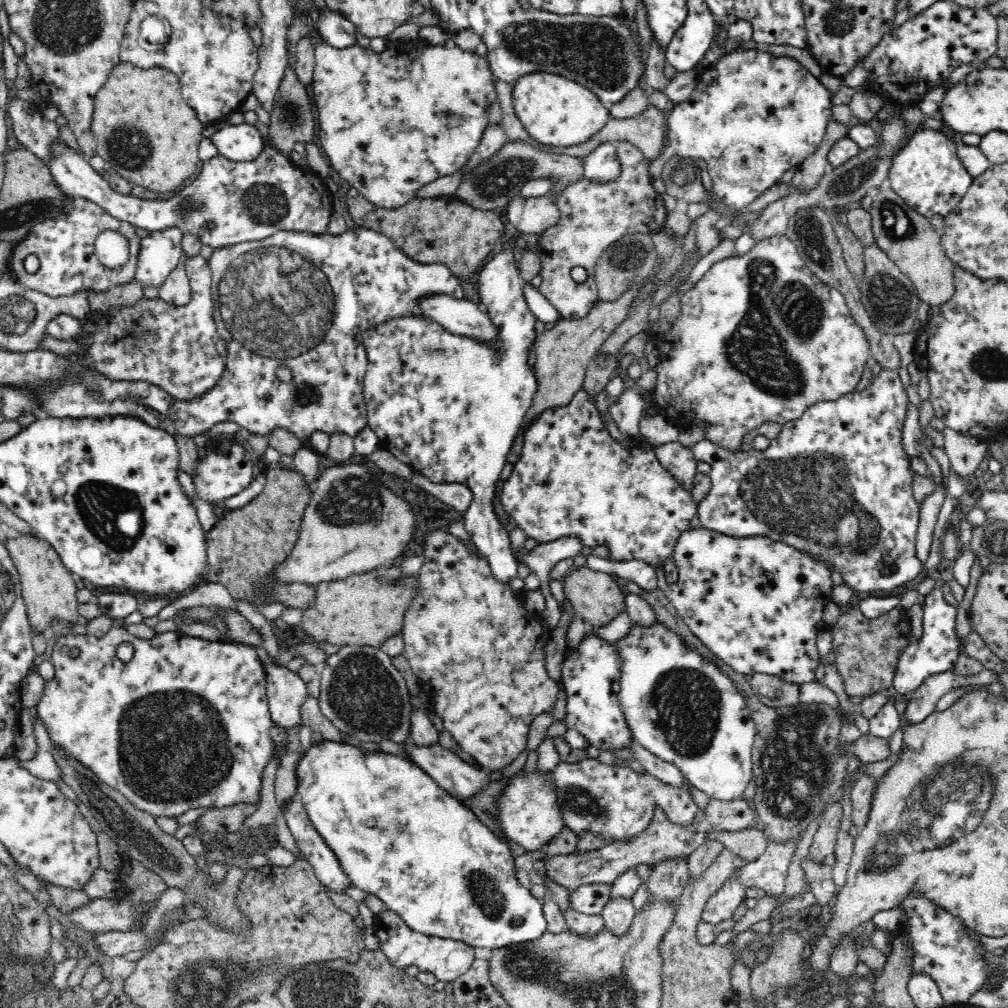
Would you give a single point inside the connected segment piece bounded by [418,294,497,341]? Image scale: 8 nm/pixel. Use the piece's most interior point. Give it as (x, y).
(460, 316)

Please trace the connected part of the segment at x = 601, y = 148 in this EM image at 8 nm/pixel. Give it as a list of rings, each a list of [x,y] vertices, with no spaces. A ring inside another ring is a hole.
[[[602,141],[583,159],[583,176],[594,181],[614,181],[620,172],[615,143]]]

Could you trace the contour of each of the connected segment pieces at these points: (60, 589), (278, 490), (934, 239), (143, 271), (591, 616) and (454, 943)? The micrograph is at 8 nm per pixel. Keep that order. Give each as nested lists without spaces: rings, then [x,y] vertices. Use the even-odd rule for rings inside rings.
[[[21,533],[16,538],[6,537],[3,543],[20,576],[22,596],[32,630],[43,632],[54,617],[70,622],[78,620],[76,577],[63,565],[54,547],[33,533]]]
[[[268,469],[264,471],[267,478],[265,489],[245,506],[236,509],[225,509],[223,518],[218,520],[215,527],[206,535],[206,576],[208,582],[218,582],[224,585],[232,597],[243,598],[256,605],[257,598],[253,594],[253,586],[256,583],[268,583],[268,591],[274,593],[274,602],[283,602],[288,607],[302,610],[308,604],[313,603],[315,585],[307,584],[269,584],[271,570],[278,566],[294,548],[299,540],[300,528],[305,508],[310,502],[313,488],[308,488],[306,479],[302,473],[293,469]]]
[[[889,185],[881,187],[872,197],[869,213],[875,246],[886,253],[902,274],[910,279],[920,300],[929,306],[949,302],[955,292],[955,265],[946,257],[941,246],[940,231],[934,229],[927,218],[906,206]]]
[[[178,229],[167,232],[152,232],[141,240],[136,282],[144,290],[160,290],[168,276],[183,259],[182,238]]]
[[[588,565],[570,569],[561,580],[565,600],[571,604],[574,614],[582,617],[595,628],[610,622],[619,612],[625,610],[621,587],[608,573],[591,569]]]
[[[388,909],[375,915],[372,927],[380,938],[379,948],[394,968],[406,970],[410,966],[416,966],[422,972],[430,972],[430,974],[434,974],[438,987],[452,983],[462,974],[466,974],[470,965],[475,961],[474,948],[465,942],[420,934],[406,926],[402,918]]]

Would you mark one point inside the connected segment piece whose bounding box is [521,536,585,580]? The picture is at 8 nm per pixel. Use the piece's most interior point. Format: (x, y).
(543, 557)

